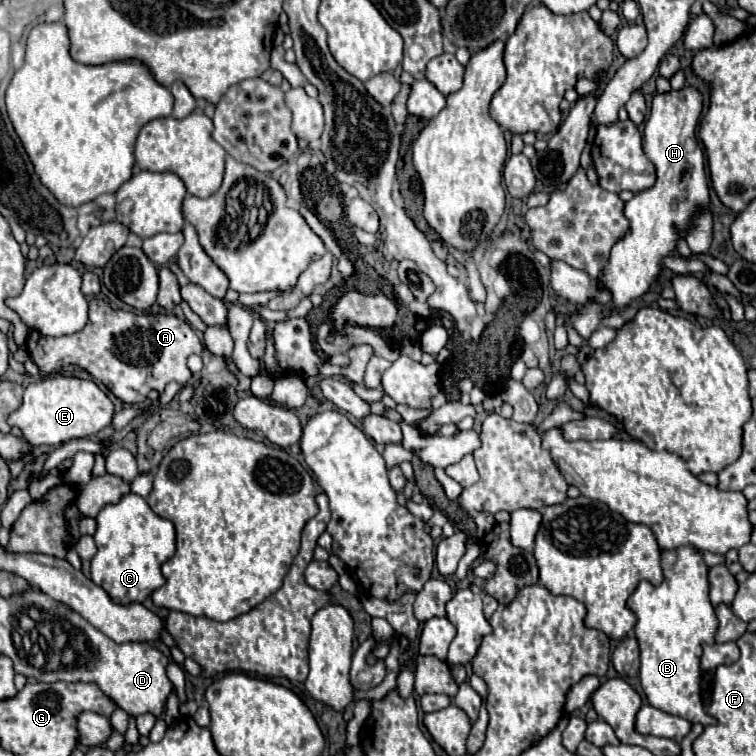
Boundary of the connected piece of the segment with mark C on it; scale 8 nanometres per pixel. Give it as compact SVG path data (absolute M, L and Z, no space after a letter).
M128 492L116 504L106 504L98 512L94 540L98 552L92 558L92 580L114 600L122 604L142 602L152 594L152 590L164 584L160 566L176 550L174 524L154 514L148 502L138 494Z

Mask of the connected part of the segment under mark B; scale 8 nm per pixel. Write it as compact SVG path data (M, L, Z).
M694 546L662 550L660 556L664 570L662 584L652 586L648 580L642 580L626 602L636 614L634 634L640 646L642 690L650 706L686 718L692 724L710 726L716 720L704 712L700 700L702 644L712 644L718 630L718 616L708 598L708 566L702 552Z

